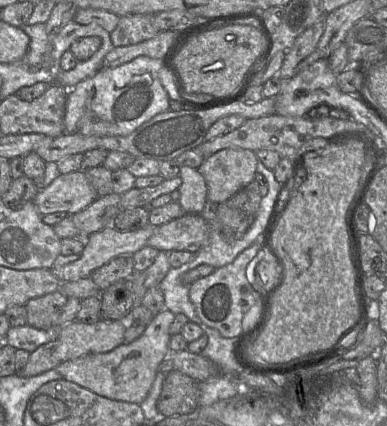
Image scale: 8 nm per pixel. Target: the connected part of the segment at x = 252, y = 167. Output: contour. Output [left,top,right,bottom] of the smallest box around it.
[198,148,258,203]

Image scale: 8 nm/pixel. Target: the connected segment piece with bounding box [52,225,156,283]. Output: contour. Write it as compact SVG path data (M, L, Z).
M109 225L84 240L84 250L77 261L52 270L62 283L87 278L111 260L133 255L145 247L155 228L147 225L134 231L119 231Z

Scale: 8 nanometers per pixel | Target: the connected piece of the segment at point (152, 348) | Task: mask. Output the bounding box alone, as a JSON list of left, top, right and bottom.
[55,310,175,404]

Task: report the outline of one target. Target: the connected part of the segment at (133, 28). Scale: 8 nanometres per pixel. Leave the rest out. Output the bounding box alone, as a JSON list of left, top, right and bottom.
[110,15,159,47]

